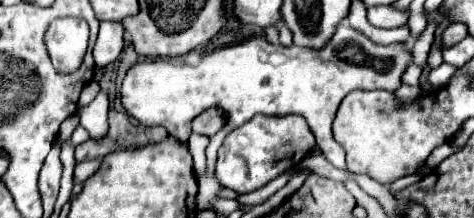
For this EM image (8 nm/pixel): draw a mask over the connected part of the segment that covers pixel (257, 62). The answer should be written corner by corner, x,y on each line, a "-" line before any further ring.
339,24
331,40
321,48
303,48
303,46
281,46
271,44
263,34
255,34
241,42
216,48
201,58
197,66
177,64
171,60
151,60
151,62
137,62
127,70
121,86
121,104
129,116
133,116
141,126
163,126
169,136
177,138
179,142
187,144
191,136
191,122
195,116
205,112
207,108
221,108
227,116
229,132
237,126
249,122
255,114
263,116
285,116
285,114
301,114
305,116
315,142
321,154
337,168
347,168
345,164
345,150
333,140
331,124
333,116
341,104
341,100
353,90
375,90
383,88
393,92
401,84
401,74
405,72
407,64
411,62
411,52
399,44
391,46
377,46
361,32
353,30
347,24

